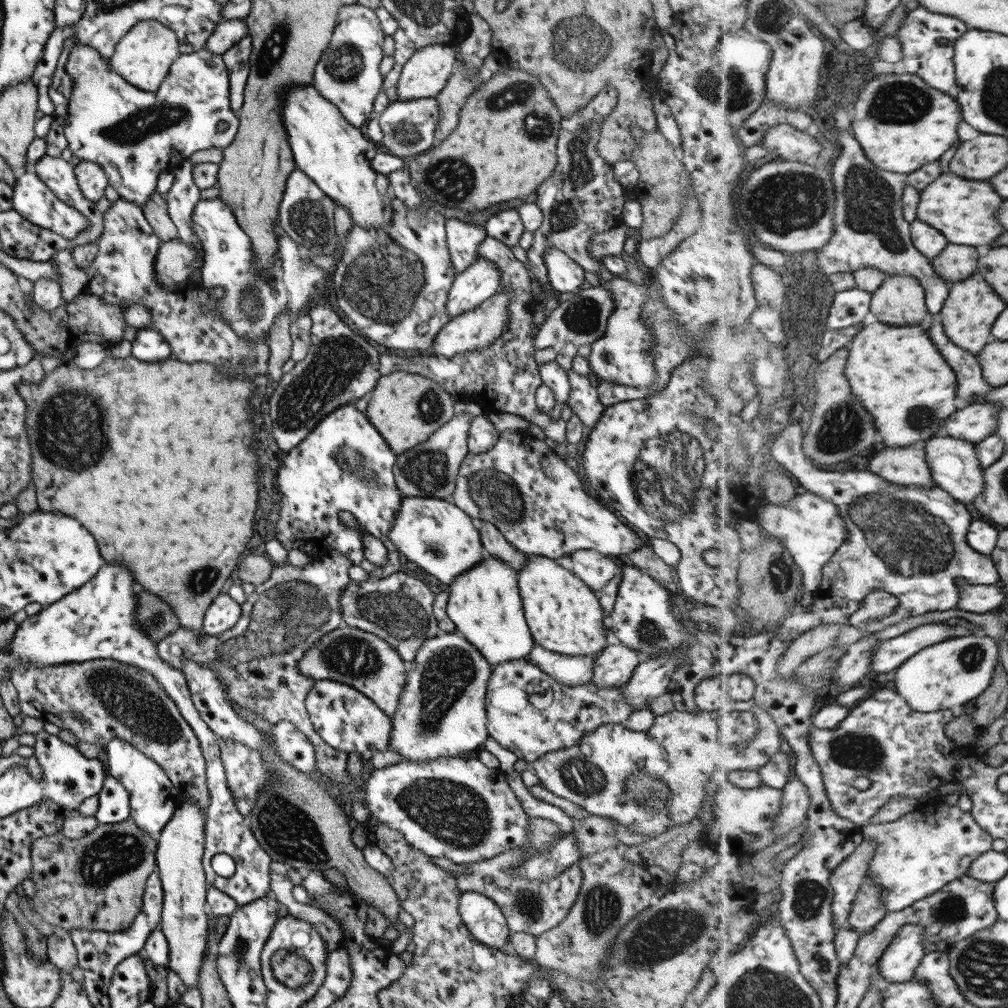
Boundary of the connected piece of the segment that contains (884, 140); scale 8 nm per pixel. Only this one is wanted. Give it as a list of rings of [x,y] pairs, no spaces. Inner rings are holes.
[[[887,73],[871,79],[867,83],[865,92],[859,96],[857,106],[854,108],[851,123],[854,137],[861,142],[867,156],[879,164],[879,168],[889,172],[910,175],[915,170],[919,170],[923,164],[939,160],[949,146],[957,142],[957,126],[963,119],[961,104],[945,92],[933,88],[927,84],[920,76],[913,73]]]

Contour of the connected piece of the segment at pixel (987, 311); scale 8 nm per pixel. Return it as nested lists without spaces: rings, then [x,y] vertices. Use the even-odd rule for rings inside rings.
[[[981,274],[970,276],[971,280],[956,281],[950,286],[950,296],[940,312],[947,336],[963,350],[978,356],[993,340],[992,328],[999,314],[1005,310],[1005,302],[997,296],[993,288],[985,282]]]

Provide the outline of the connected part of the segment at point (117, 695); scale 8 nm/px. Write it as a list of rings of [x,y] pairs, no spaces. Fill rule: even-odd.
[[[93,659],[77,663],[53,664],[53,666],[27,666],[15,664],[10,674],[11,684],[15,687],[20,710],[23,716],[36,718],[43,723],[54,724],[60,730],[69,730],[77,741],[106,745],[109,740],[127,742],[132,748],[143,752],[157,764],[168,777],[173,788],[183,793],[199,805],[205,814],[208,806],[208,790],[204,778],[204,758],[197,738],[187,723],[179,715],[171,697],[163,690],[159,681],[146,670],[113,659]]]

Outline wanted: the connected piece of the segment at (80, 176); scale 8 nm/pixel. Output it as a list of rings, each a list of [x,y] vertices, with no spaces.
[[[80,160],[73,166],[73,174],[75,174],[75,180],[81,194],[87,200],[95,202],[104,196],[108,180],[103,169],[97,163]]]

